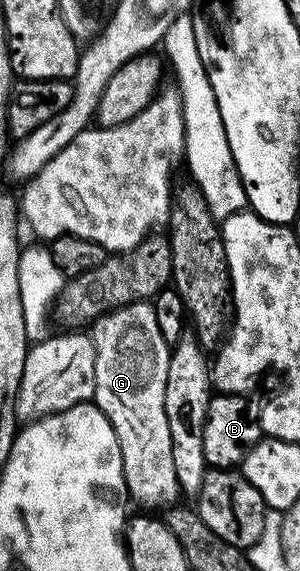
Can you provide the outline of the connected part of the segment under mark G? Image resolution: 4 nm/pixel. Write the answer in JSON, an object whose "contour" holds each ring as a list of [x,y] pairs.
{"contour":[[[151,301],[124,306],[124,350],[112,350],[112,318],[114,310],[101,314],[90,326],[96,353],[94,405],[110,420],[118,436],[129,499],[135,505],[167,508],[182,494],[178,472],[174,472],[174,448],[164,403],[170,344],[158,332]]]}

